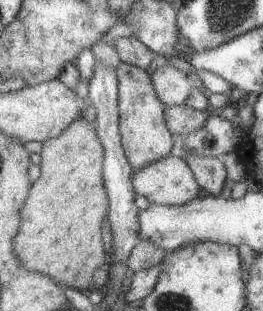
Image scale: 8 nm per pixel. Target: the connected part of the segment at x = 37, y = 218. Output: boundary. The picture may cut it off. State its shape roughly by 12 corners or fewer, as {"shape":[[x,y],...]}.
{"shape":[[95,121],[45,142],[16,251],[87,292],[109,261]]}

